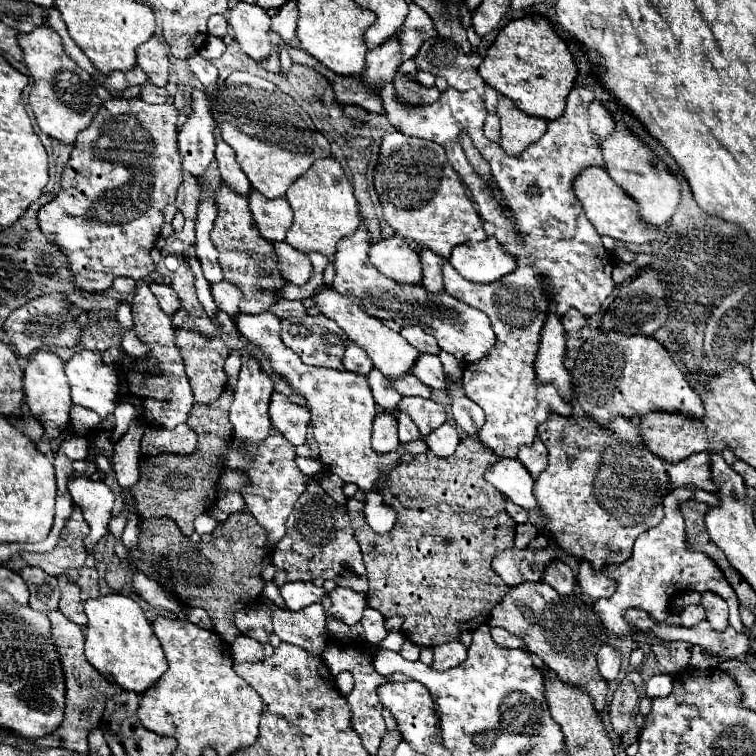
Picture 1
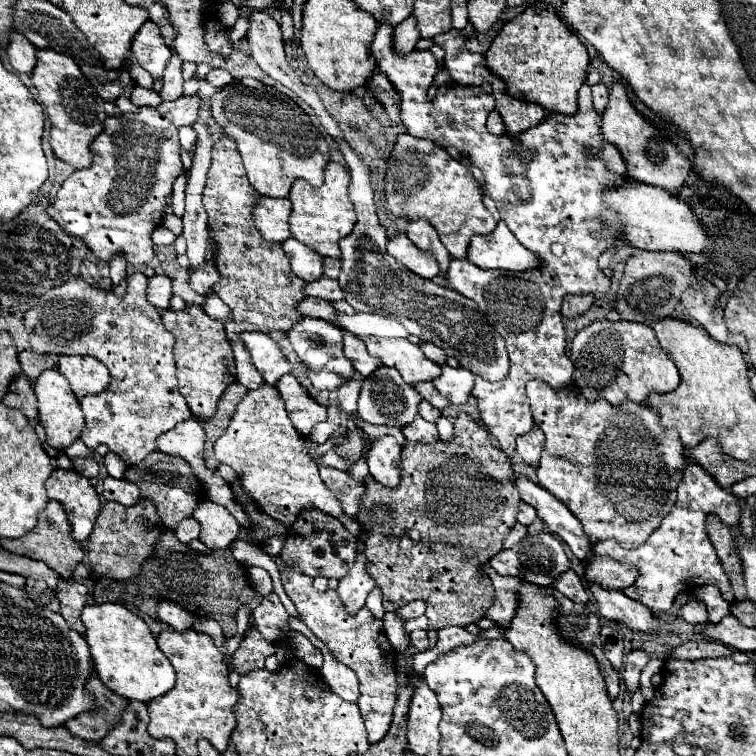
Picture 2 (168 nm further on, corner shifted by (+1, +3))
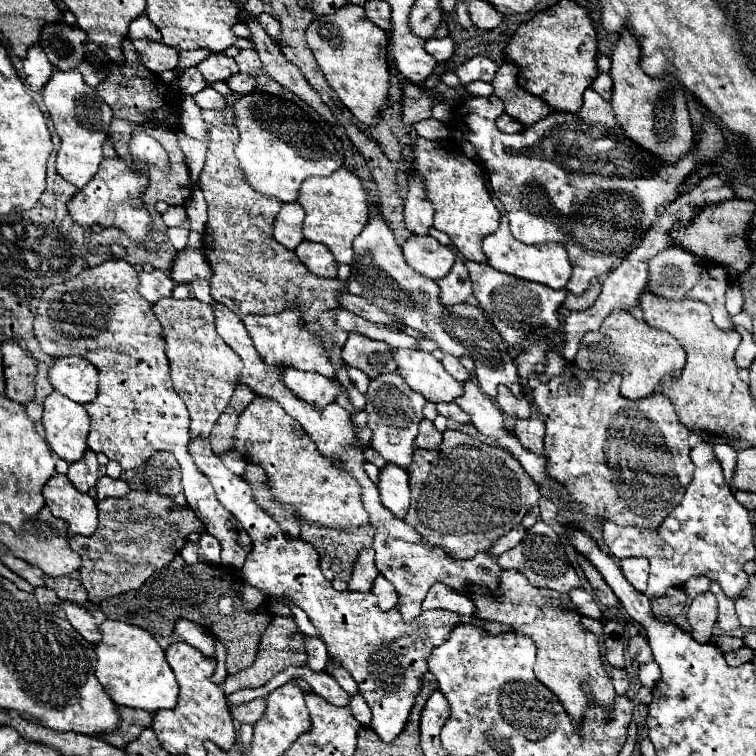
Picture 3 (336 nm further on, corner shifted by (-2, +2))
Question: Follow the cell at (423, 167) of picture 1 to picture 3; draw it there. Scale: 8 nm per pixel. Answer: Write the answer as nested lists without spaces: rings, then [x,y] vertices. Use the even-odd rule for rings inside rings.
[[[417,137],[413,143],[413,167],[409,175],[423,177],[427,201],[431,201],[435,207],[433,227],[447,233],[465,259],[479,263],[487,261],[481,249],[481,241],[485,235],[495,233],[501,215],[485,187],[485,173],[481,171],[481,167],[475,165],[469,157],[465,157],[459,149],[449,147],[447,143]]]

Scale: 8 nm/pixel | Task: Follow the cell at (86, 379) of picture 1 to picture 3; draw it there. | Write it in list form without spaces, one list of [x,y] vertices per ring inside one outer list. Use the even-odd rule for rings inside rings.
[[[79,355],[59,357],[49,369],[49,381],[53,389],[67,395],[75,403],[89,403],[97,395],[99,371],[91,361]]]

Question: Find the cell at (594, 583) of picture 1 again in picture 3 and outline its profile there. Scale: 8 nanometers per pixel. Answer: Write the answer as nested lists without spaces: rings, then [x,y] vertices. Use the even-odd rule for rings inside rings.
[[[629,557],[629,559],[621,559],[621,571],[625,575],[625,579],[637,589],[637,591],[645,591],[647,587],[647,577],[649,577],[649,561],[643,557]]]

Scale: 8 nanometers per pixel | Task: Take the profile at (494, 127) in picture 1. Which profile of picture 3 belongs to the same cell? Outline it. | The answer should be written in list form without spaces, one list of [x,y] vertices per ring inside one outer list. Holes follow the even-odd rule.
[[[505,113],[497,119],[497,127],[499,127],[499,131],[503,131],[503,133],[517,133],[517,131],[523,129],[523,125],[519,125],[519,121],[515,121],[513,117],[509,117],[509,115],[505,115]]]

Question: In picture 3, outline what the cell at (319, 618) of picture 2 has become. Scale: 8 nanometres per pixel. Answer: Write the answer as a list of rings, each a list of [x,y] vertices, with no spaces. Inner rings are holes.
[[[197,437],[189,439],[187,451],[191,453],[195,465],[211,481],[219,503],[231,511],[231,515],[241,523],[241,527],[251,537],[251,553],[241,569],[245,581],[259,589],[265,597],[289,597],[297,607],[301,607],[311,623],[321,633],[329,657],[345,667],[359,685],[359,693],[371,707],[373,719],[371,729],[381,741],[391,743],[405,727],[409,711],[421,687],[421,679],[427,673],[427,657],[433,647],[441,645],[451,629],[459,623],[459,615],[451,611],[423,611],[413,623],[403,623],[399,611],[393,607],[381,611],[373,593],[353,593],[335,591],[331,581],[327,581],[319,569],[319,553],[311,543],[287,537],[275,521],[253,501],[249,485],[231,473],[219,457],[213,455],[209,439]]]

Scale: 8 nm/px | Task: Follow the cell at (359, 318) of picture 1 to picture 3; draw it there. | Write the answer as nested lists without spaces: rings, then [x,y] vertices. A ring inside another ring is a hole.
[[[395,349],[393,357],[397,373],[427,401],[453,401],[463,393],[461,383],[455,381],[431,353],[421,349]]]

